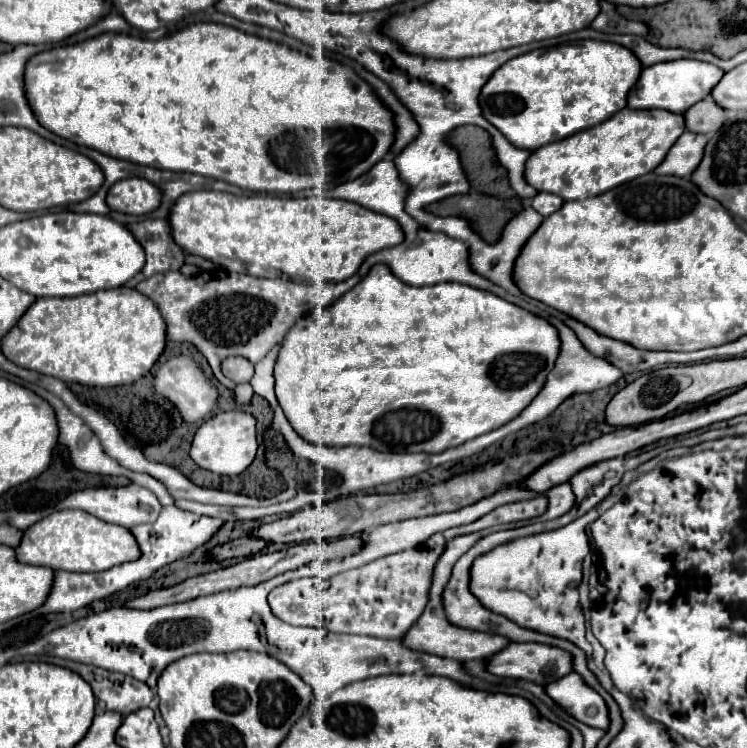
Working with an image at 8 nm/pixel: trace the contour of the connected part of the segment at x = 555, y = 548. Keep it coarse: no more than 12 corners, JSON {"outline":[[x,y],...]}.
{"outline":[[591,510],[479,556],[471,592],[591,658],[579,604]]}

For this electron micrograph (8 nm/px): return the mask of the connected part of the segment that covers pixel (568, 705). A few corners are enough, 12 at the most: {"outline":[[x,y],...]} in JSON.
{"outline":[[577,672],[547,684],[561,708],[583,724],[609,728],[605,700]]}

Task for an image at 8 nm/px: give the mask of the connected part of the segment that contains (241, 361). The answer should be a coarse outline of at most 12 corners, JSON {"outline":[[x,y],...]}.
{"outline":[[227,358],[221,368],[237,384],[249,382],[255,374],[253,362]]}

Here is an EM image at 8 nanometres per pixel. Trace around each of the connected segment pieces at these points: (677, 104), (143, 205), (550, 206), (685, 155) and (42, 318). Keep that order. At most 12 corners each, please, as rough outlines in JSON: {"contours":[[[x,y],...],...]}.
{"contours":[[[701,60],[647,66],[629,108],[685,114],[723,70]],[[145,178],[111,186],[107,204],[125,214],[161,206],[161,190]],[[539,192],[531,206],[541,216],[551,216],[563,206],[557,194]],[[683,132],[657,174],[689,178],[701,164],[707,138]],[[37,298],[3,338],[21,368],[111,388],[165,350],[151,298]]]}

